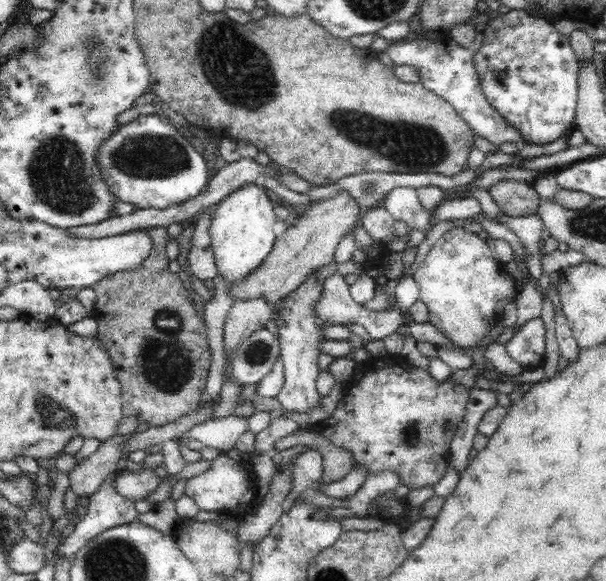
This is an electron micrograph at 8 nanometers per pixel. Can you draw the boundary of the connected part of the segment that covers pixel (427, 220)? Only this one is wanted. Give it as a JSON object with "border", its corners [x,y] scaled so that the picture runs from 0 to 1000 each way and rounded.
{"border":[[[650,324],[630,351],[653,382],[667,382],[677,396],[703,399],[713,389],[716,361],[700,358],[683,324]]]}

